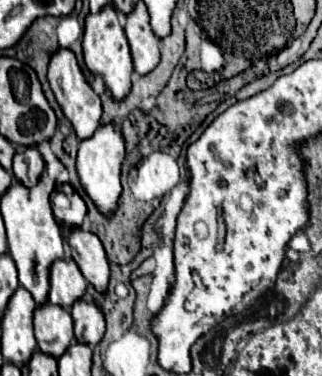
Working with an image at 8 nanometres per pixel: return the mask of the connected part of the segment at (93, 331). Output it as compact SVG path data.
M82 297L82 301L78 301L78 305L74 305L74 309L70 309L70 313L74 319L76 339L86 345L96 345L102 339L104 327L106 327L104 313L98 307L98 303Z

